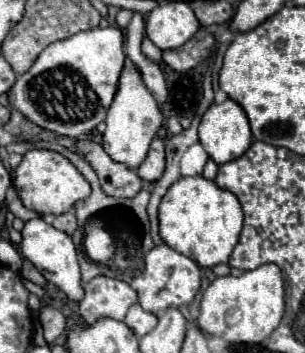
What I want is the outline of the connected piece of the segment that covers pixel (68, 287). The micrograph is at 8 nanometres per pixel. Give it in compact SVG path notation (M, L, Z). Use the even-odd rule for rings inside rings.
M42 217L30 219L24 229L22 229L22 255L36 265L36 269L46 277L48 283L56 285L60 291L68 295L72 301L80 301L84 297L84 287L80 279L80 267L78 267L78 257L76 257L76 247L70 239L70 235L54 229L48 225Z

